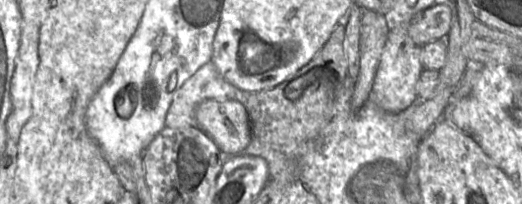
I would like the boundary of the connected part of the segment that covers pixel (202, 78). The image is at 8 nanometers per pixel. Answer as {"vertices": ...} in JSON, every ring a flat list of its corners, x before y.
{"vertices":[[212,61,201,66,175,93,165,119,165,127,198,127,196,108,205,100,243,103,253,93,229,83]]}

